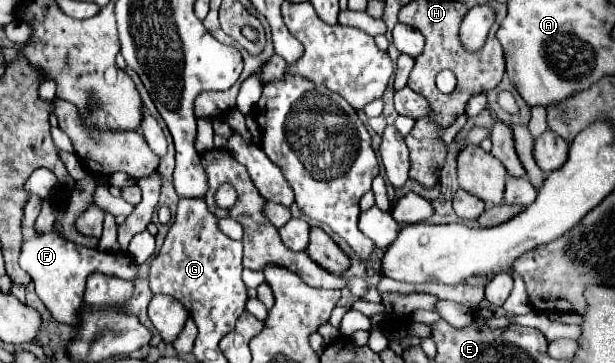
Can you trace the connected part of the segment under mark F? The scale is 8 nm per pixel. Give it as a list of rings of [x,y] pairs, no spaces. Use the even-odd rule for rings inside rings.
[[[32,233],[20,253],[20,267],[32,277],[32,283],[36,287],[36,295],[40,301],[46,305],[50,315],[58,323],[66,323],[72,327],[80,325],[80,313],[84,305],[84,289],[86,289],[86,279],[92,273],[102,273],[102,275],[112,275],[130,283],[136,283],[138,279],[138,269],[132,257],[124,251],[98,251],[98,249],[88,249],[82,245],[74,245],[72,241],[66,241],[58,233]]]

